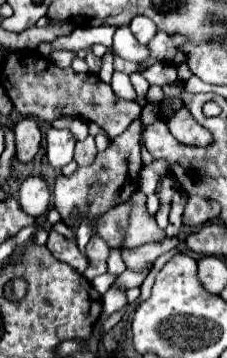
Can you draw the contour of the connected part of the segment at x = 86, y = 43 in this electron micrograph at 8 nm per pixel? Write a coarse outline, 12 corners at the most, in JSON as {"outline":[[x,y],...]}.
{"outline":[[116,26],[76,28],[60,46],[78,52],[94,44],[112,46]]}

